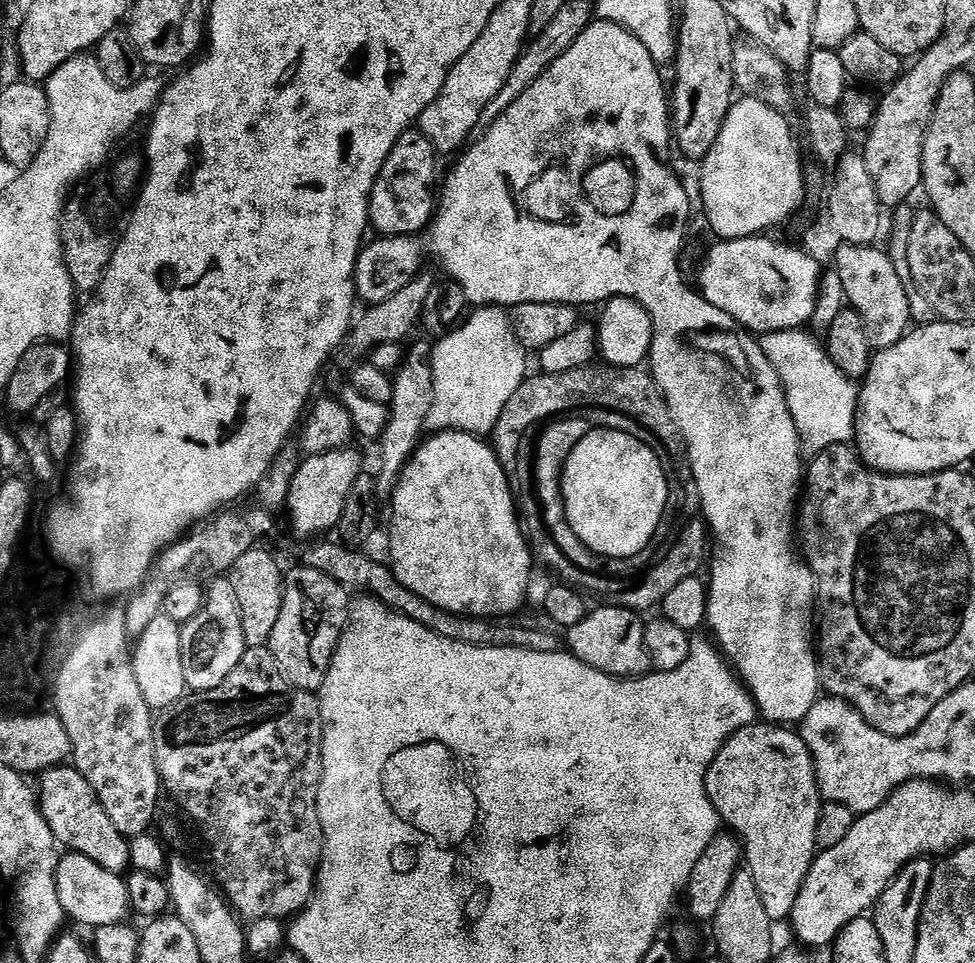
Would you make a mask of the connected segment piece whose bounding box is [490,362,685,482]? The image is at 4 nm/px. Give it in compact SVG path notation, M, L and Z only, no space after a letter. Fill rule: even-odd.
M593 362L565 372L541 371L539 375L529 375L514 390L498 418L496 431L490 437L496 459L502 466L505 478L510 482L516 482L528 468L528 456L519 448L520 440L516 435L534 427L535 424L543 425L553 418L563 417L572 407L605 408L608 412L629 416L634 423L641 424L650 435L657 436L670 451L685 451L683 439L676 430L668 403L660 393L656 381L652 379L651 371L643 367L619 368L607 362Z

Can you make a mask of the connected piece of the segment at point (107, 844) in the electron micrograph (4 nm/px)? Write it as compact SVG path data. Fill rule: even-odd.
M61 764L42 772L39 780L38 803L57 845L68 848L66 850L75 855L90 858L106 872L125 873L131 865L131 843L114 828L85 778L73 766Z

